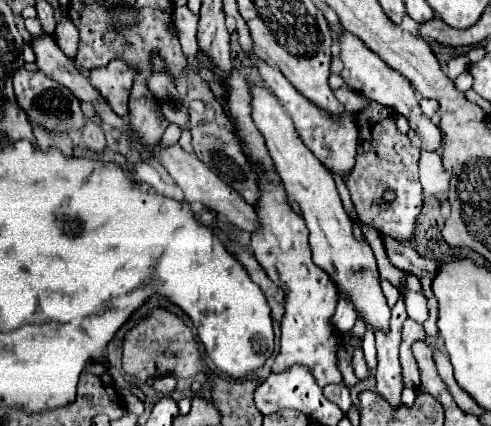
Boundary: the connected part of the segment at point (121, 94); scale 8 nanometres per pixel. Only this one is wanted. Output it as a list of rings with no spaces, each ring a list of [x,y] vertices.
[[[112,60],[106,68],[94,68],[90,74],[90,84],[98,88],[106,104],[120,118],[128,116],[128,94],[134,82],[132,70],[118,60]]]

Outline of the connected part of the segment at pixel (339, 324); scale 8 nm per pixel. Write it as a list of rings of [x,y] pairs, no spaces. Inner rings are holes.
[[[340,294],[340,296],[338,296],[336,312],[332,314],[330,324],[332,324],[336,330],[340,330],[340,332],[350,332],[350,328],[354,326],[354,320],[356,320],[354,304],[350,304],[350,300],[346,300],[346,298]]]

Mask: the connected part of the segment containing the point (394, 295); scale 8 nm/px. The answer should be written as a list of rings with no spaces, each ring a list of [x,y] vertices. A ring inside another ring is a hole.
[[[380,280],[380,286],[382,286],[382,292],[384,292],[386,300],[388,300],[388,306],[394,306],[396,300],[398,300],[398,294],[400,294],[398,288],[394,284],[390,284],[388,280]]]

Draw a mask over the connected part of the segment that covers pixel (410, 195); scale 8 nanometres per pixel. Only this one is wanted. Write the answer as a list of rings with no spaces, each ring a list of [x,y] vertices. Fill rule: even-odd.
[[[368,100],[368,108],[356,112],[356,126],[358,126],[356,164],[344,178],[358,220],[362,224],[372,226],[398,242],[412,242],[418,216],[422,212],[422,186],[418,182],[420,146],[412,146],[410,138],[398,132],[396,128],[398,116],[400,114],[396,110],[372,100]],[[386,190],[392,190],[396,194],[394,202],[384,202]]]

